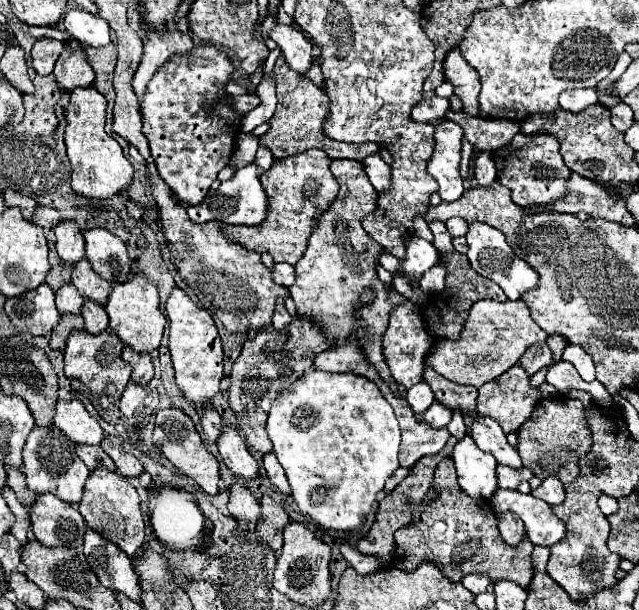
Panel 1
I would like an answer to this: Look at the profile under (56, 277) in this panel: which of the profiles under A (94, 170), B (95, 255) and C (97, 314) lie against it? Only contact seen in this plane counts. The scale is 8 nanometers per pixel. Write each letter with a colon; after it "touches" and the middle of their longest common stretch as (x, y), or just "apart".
A: apart
B: apart
C: apart

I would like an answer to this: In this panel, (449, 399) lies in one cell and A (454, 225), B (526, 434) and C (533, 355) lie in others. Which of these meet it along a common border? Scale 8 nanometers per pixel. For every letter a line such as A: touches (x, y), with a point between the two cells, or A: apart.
A: apart
B: apart
C: apart

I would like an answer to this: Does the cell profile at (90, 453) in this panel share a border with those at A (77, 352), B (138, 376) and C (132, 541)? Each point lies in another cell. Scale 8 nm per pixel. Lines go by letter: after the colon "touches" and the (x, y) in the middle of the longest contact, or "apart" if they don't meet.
A: apart
B: apart
C: touches (103, 467)

